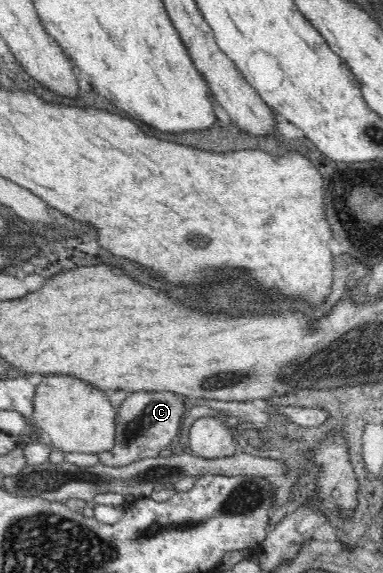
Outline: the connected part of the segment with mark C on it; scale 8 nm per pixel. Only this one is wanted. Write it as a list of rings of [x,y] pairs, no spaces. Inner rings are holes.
[[[132,392],[116,408],[115,446],[98,452],[101,464],[124,467],[145,458],[157,458],[159,452],[171,448],[181,436],[181,424],[186,408],[183,396],[173,392]]]

